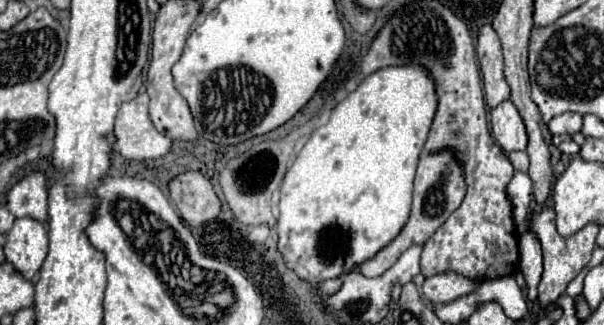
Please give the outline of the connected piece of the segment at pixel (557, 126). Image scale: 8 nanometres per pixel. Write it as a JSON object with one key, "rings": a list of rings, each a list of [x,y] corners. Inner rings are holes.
{"rings":[[[573,112],[555,116],[555,120],[551,120],[547,124],[551,134],[575,134],[575,132],[581,130],[581,126],[583,126],[583,116],[581,114],[573,114]]]}

